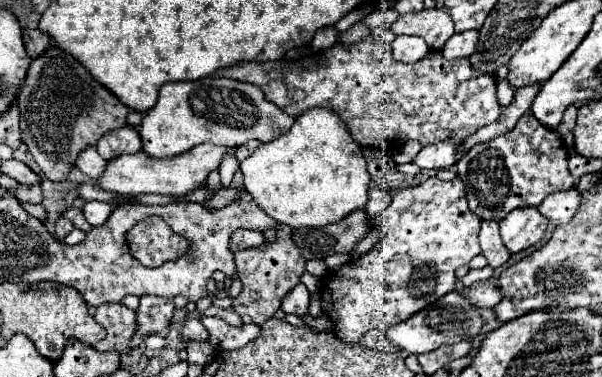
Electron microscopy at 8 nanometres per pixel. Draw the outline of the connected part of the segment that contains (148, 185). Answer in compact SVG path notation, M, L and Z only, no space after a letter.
M202 143L192 147L186 153L166 157L166 159L154 159L146 157L142 151L126 157L116 157L114 161L108 161L106 173L96 181L96 185L104 191L120 193L120 195L142 195L142 193L162 193L162 195L186 195L200 187L206 187L208 175L216 171L226 155L232 155L234 149L214 145L214 143Z

